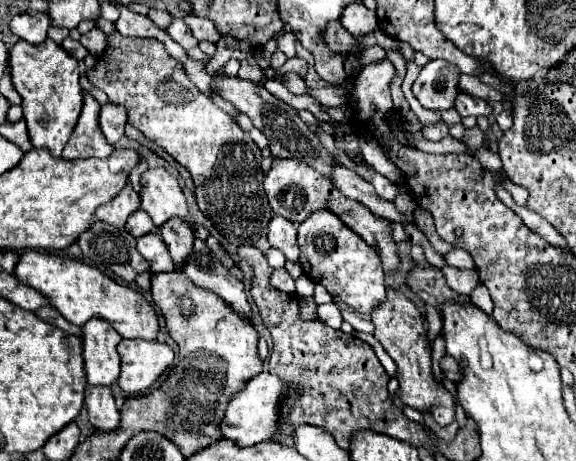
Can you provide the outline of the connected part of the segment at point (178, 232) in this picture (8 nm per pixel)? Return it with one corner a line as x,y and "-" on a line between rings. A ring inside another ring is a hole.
173,218
159,232
163,236
163,242
169,248
169,254
173,258
177,270
181,270
189,258
189,252
193,248
193,240
195,240
191,226
181,218

